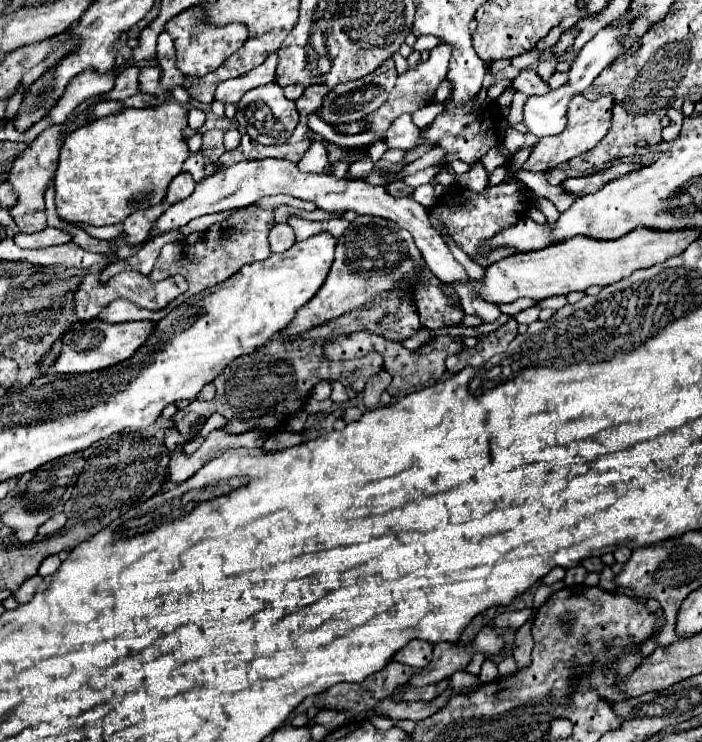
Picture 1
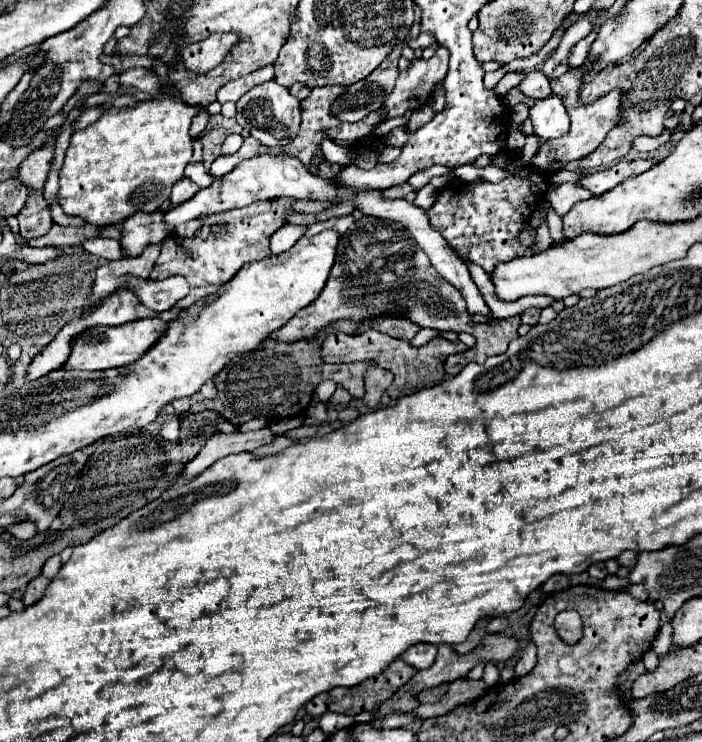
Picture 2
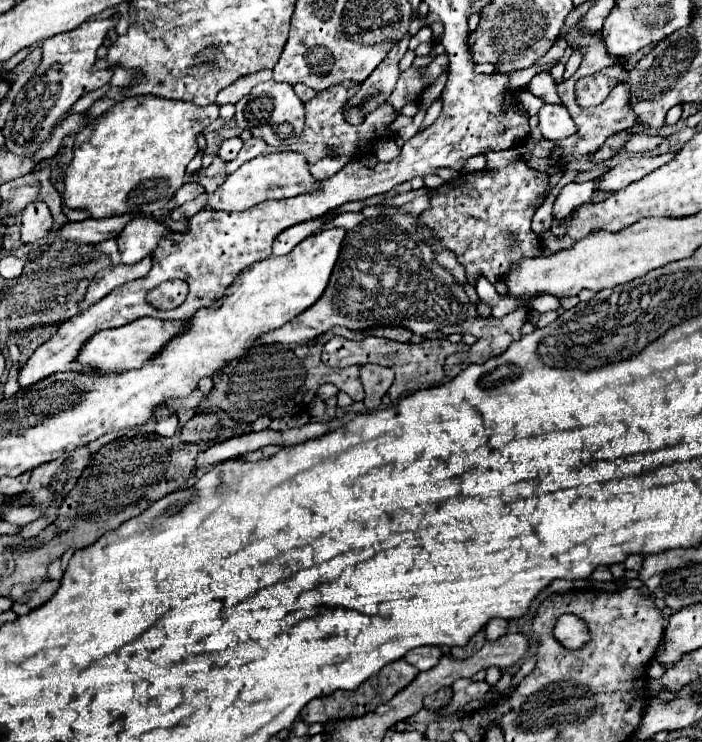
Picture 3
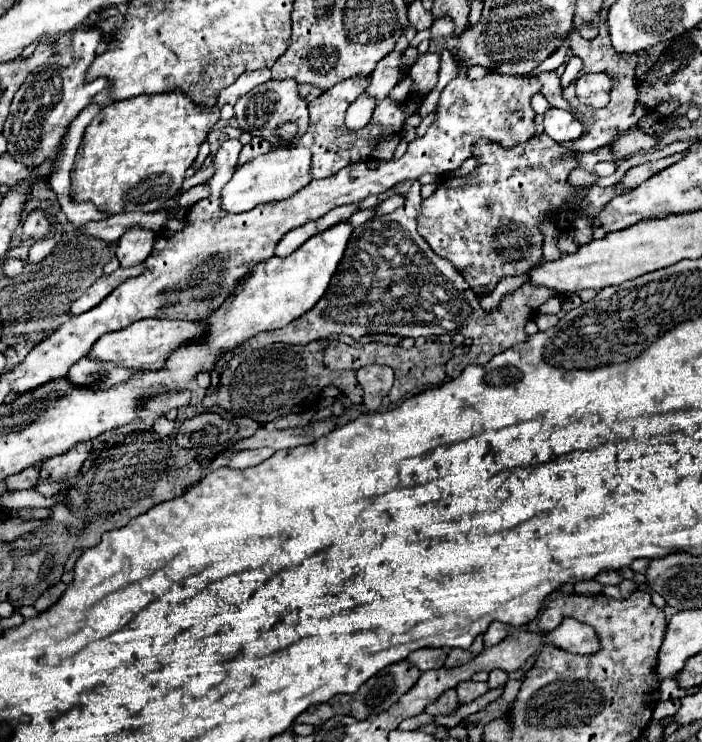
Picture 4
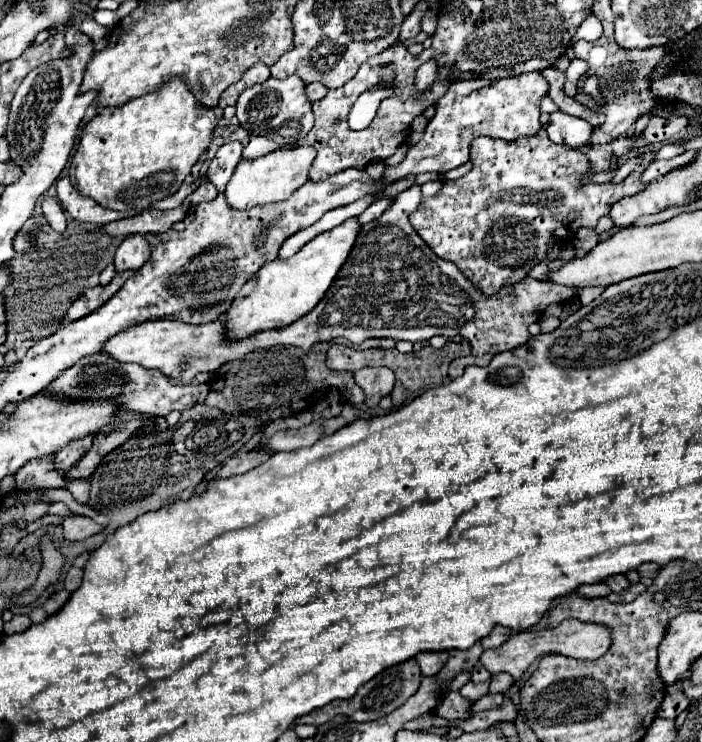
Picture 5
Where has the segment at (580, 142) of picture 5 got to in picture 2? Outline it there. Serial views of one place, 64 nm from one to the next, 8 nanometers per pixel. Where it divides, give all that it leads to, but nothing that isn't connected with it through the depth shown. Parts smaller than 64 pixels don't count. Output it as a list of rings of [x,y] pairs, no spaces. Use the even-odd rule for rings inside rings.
[[[550,94],[548,98],[536,100],[530,106],[530,120],[534,126],[534,134],[540,136],[542,140],[558,138],[570,128],[564,102],[558,94]]]

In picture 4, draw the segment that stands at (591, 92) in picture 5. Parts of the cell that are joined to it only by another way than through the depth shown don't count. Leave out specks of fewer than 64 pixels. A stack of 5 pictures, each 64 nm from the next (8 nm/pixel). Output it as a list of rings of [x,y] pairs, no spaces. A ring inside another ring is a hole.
[[[606,72],[584,74],[576,80],[576,96],[582,104],[604,108],[609,102],[611,86],[612,76]]]

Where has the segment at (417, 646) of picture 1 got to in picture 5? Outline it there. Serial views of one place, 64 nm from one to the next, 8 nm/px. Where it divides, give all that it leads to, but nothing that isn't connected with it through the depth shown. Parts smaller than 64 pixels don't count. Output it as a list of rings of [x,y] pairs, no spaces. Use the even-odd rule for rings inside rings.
[[[442,650],[442,652],[420,652],[418,656],[414,656],[414,660],[418,662],[424,676],[432,676],[432,674],[438,674],[440,668],[444,666],[444,662],[448,660],[448,652],[446,650]]]

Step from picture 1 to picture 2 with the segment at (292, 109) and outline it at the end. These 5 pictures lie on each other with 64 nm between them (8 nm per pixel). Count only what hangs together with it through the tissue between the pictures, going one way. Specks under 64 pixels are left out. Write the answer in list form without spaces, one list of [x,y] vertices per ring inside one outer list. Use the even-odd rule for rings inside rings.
[[[274,80],[260,84],[246,92],[238,104],[238,114],[236,120],[238,124],[250,132],[252,138],[260,140],[264,146],[286,146],[292,136],[296,136],[298,126],[300,126],[300,100],[290,96],[288,88],[276,84]]]

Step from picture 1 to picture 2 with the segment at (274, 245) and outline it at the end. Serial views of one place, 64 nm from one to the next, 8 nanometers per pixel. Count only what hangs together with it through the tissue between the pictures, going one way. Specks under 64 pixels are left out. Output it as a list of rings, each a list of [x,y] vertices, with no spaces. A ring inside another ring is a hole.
[[[284,224],[282,228],[278,228],[276,234],[272,234],[272,238],[270,238],[272,254],[282,254],[282,252],[290,250],[296,244],[296,240],[300,240],[304,230],[306,230],[306,226],[294,226],[294,224]]]

